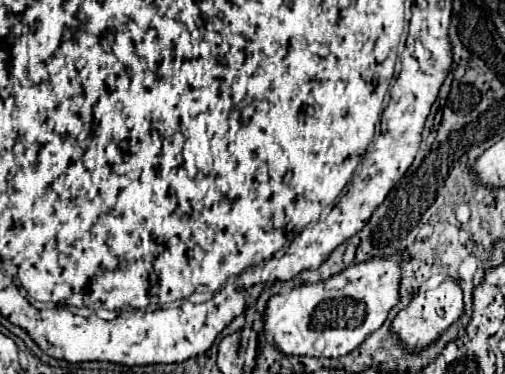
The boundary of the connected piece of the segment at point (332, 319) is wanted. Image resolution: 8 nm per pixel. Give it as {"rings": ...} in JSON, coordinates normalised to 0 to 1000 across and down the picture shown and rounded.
{"rings":[[[782,676],[770,693],[735,693],[727,703],[695,709],[679,725],[679,762],[655,767],[651,757],[628,762],[592,762],[572,783],[541,789],[525,821],[521,885],[541,901],[541,928],[560,949],[584,955],[679,955],[703,928],[711,928],[727,896],[747,885],[766,853],[774,821],[790,805],[790,751],[794,751],[794,709],[798,687]]]}

